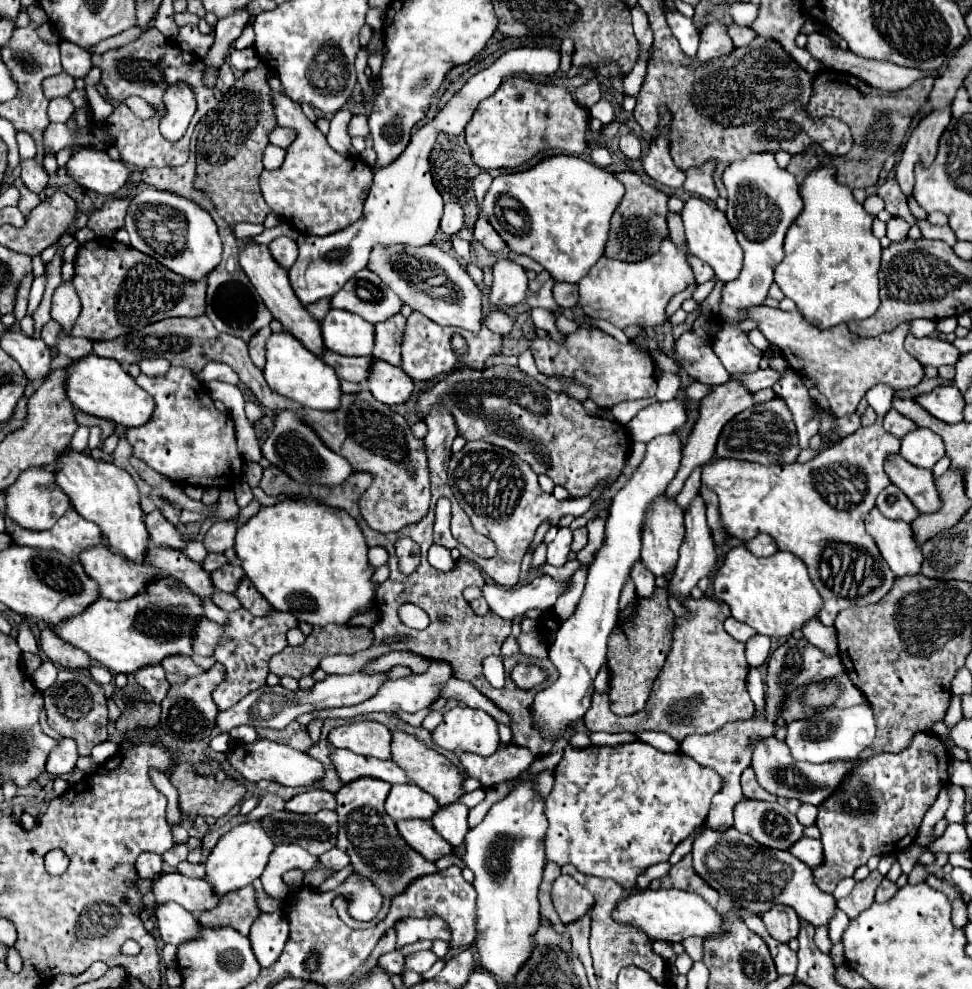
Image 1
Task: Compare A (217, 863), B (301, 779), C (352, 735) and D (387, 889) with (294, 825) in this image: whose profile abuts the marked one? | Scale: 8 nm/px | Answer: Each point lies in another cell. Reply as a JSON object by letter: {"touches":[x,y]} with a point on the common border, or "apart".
{"A":{"touches":[267,832]},"B":"apart","C":"apart","D":{"touches":[338,827]}}

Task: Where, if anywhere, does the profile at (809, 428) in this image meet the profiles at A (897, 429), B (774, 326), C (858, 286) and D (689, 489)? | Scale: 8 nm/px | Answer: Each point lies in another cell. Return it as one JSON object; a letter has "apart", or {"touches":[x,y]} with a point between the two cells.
{"A":"apart","B":{"touches":[794,371]},"C":"apart","D":"apart"}

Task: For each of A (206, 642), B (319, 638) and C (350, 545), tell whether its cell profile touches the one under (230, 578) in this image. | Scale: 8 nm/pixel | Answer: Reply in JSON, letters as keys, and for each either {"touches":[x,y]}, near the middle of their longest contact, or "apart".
{"A":"apart","B":"apart","C":{"touches":[241,569]}}

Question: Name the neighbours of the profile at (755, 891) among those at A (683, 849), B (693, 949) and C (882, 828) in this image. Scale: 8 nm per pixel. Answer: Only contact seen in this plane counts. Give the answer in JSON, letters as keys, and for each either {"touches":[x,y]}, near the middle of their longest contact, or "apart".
{"A":{"touches":[691,844]},"B":"apart","C":{"touches":[817,885]}}

